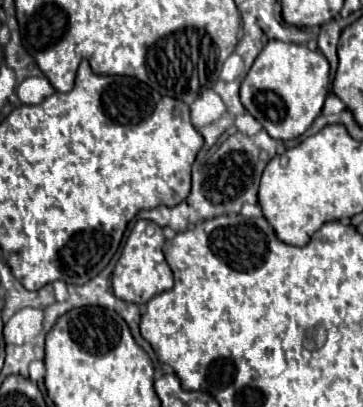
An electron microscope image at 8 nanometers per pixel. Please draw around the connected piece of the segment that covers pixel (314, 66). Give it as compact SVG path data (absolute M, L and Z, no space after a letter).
M269 40L267 46L255 58L247 76L243 78L239 94L241 94L241 104L245 106L245 110L261 122L261 126L267 130L271 138L293 140L301 136L313 124L313 120L321 114L325 96L329 94L329 62L319 50L309 50L303 44Z

